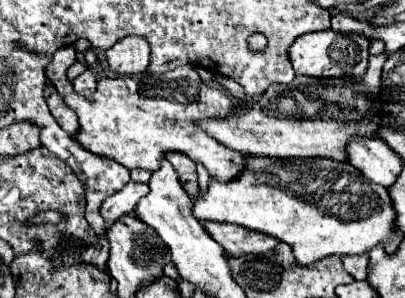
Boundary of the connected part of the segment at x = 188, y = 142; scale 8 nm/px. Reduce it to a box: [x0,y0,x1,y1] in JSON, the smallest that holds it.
[46,47,252,181]

